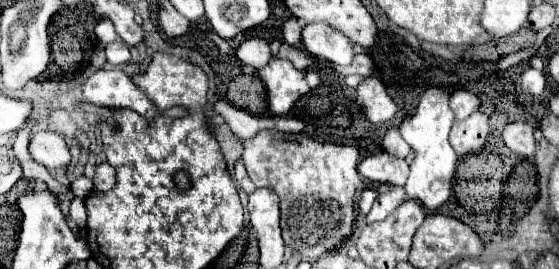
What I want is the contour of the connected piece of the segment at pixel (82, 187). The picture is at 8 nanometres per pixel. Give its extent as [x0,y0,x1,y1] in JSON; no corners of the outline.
[69,177,91,197]

